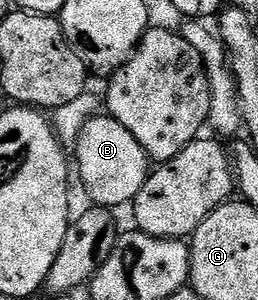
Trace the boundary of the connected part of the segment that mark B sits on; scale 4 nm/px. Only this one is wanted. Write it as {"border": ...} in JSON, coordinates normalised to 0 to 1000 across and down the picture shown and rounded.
{"border":[[[376,383],[341,403],[302,450],[287,487],[287,550],[310,560],[310,603],[341,640],[360,687],[438,690],[481,683],[527,667],[535,637],[574,607],[581,573],[581,527],[574,507],[457,410],[457,397],[415,383]]]}

